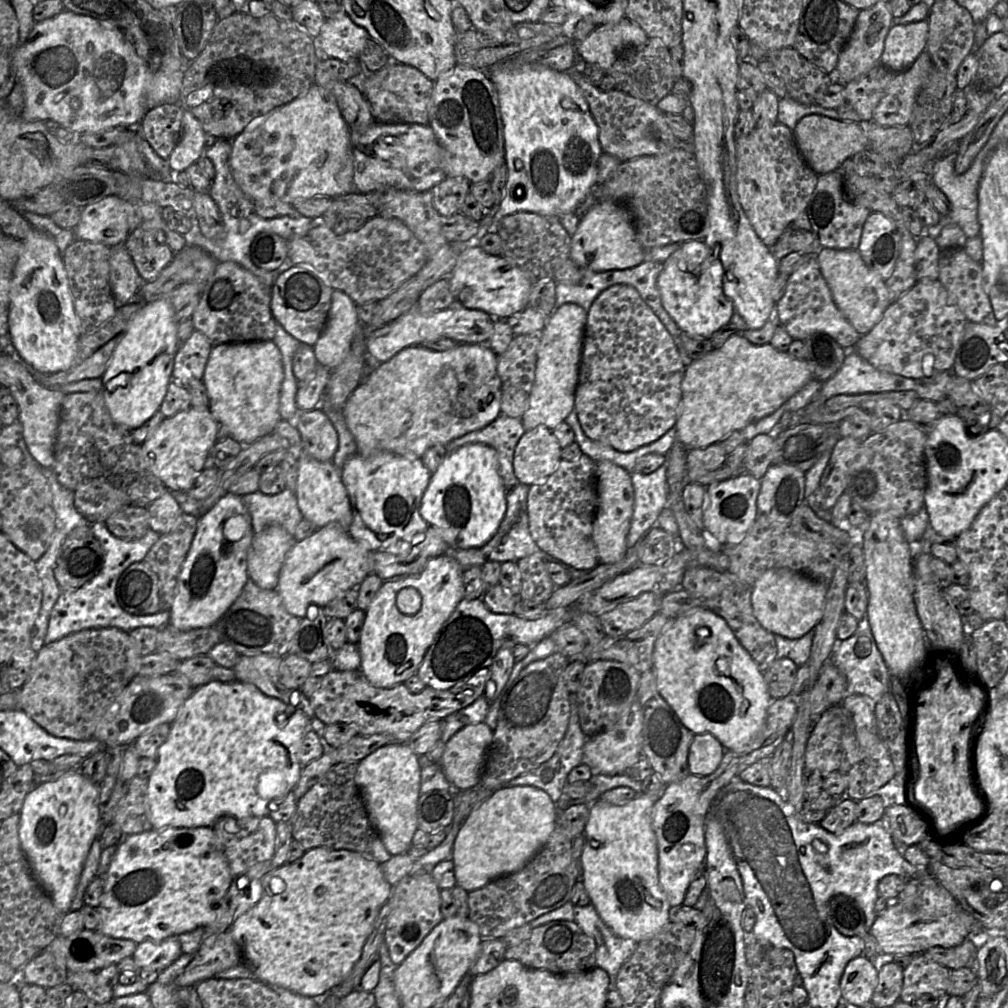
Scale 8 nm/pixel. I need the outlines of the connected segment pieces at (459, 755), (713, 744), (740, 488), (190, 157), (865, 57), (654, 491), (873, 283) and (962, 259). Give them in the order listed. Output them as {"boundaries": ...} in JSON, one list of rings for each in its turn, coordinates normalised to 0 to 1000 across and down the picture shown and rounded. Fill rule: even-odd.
{"boundaries":[[[[480,716],[463,719],[443,736],[437,761],[446,778],[462,784],[476,777],[489,724]]],[[[705,727],[690,728],[684,743],[685,767],[702,770],[710,765],[720,743]]],[[[735,470],[700,482],[697,519],[703,532],[701,543],[714,545],[717,541],[728,541],[738,535],[752,512],[751,494],[754,483],[755,475],[744,470]]],[[[182,110],[180,136],[166,157],[172,171],[184,170],[202,155],[203,131],[197,119],[188,110]]],[[[873,1],[865,7],[853,10],[847,29],[834,50],[827,78],[834,83],[840,83],[851,75],[860,72],[868,64],[873,63],[877,51],[878,39],[886,25],[886,15],[882,2]]],[[[661,458],[644,470],[626,468],[629,506],[621,534],[622,544],[629,542],[651,520],[656,506],[663,501],[661,468]]],[[[814,246],[810,257],[826,298],[838,315],[853,332],[863,329],[883,302],[879,279],[858,261],[850,248]]],[[[955,246],[934,249],[932,279],[939,287],[944,299],[951,305],[960,319],[975,320],[980,323],[989,321],[982,296],[975,287],[974,260],[966,259]]]]}

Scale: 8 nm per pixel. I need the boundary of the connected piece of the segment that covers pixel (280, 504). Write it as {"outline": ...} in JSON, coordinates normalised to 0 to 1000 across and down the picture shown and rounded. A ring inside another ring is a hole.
{"outline":[[[285,484],[273,491],[264,491],[255,486],[239,494],[249,512],[253,529],[275,520],[291,531],[301,516],[294,490]]]}

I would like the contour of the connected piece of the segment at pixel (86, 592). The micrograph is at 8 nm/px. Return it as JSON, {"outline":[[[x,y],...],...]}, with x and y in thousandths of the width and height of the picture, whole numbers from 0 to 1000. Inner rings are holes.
{"outline":[[[102,518],[91,519],[90,526],[100,541],[103,550],[102,562],[95,571],[81,581],[61,586],[49,612],[44,639],[55,637],[83,624],[114,622],[129,627],[140,621],[159,624],[168,618],[168,605],[151,610],[130,610],[119,602],[115,593],[115,579],[121,567],[130,560],[141,557],[152,540],[157,537],[159,530],[149,524],[141,534],[123,537],[110,530]]]}

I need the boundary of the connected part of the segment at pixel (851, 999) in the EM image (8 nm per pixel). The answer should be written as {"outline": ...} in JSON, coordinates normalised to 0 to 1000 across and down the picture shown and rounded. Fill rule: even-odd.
{"outline":[[[856,947],[843,952],[833,971],[835,991],[848,998],[862,994],[870,975],[871,959]]]}

